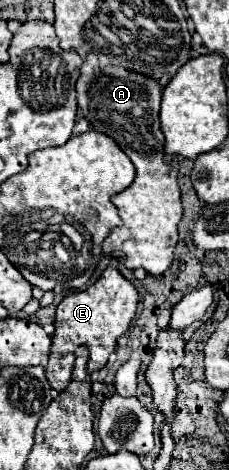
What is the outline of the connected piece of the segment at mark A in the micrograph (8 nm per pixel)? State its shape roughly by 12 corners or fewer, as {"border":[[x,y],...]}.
{"border":[[81,69],[83,117],[137,169],[103,253],[163,275],[183,207],[165,163],[161,85]]}

